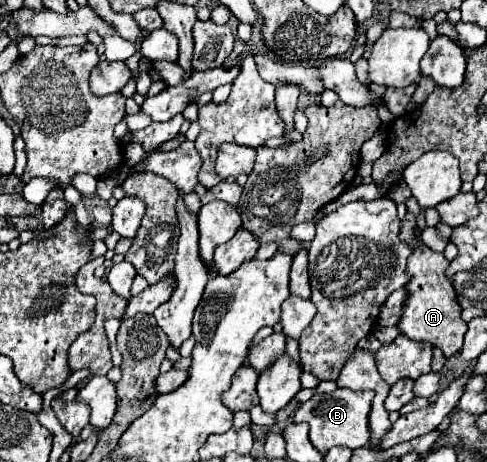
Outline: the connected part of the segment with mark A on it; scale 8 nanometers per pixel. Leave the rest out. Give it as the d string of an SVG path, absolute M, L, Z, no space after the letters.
M406 211L406 217L402 219L402 233L400 239L412 249L412 255L408 257L406 273L410 275L410 281L406 283L406 297L402 305L402 317L398 321L400 333L408 335L414 341L428 341L444 351L446 357L454 355L462 347L462 339L466 333L466 323L460 317L460 305L456 303L456 293L452 287L452 281L446 277L448 259L444 253L436 253L430 247L426 247L420 239L416 239L416 217Z

